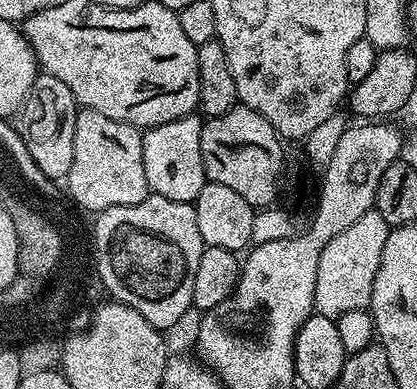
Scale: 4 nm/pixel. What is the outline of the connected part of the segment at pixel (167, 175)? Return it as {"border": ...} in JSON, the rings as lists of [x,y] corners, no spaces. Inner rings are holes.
{"border":[[[190,115],[175,119],[171,123],[156,125],[153,129],[144,130],[141,138],[143,171],[147,175],[150,190],[156,196],[192,203],[196,201],[199,191],[203,191],[207,178],[201,150],[202,124],[200,116]]]}

